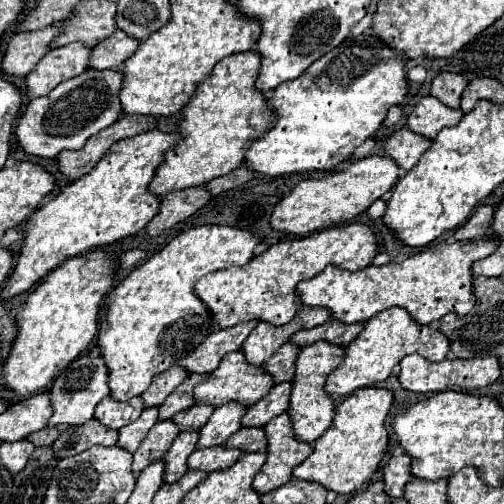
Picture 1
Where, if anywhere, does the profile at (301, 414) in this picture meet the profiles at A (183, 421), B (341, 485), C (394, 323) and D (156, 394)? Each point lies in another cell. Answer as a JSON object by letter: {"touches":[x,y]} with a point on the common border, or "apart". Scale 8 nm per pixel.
{"A":"apart","B":{"touches":[331,425]},"C":{"touches":[332,372]},"D":"apart"}

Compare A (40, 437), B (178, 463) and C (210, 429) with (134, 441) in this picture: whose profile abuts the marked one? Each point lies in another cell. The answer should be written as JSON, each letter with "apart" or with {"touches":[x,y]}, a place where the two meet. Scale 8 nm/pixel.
{"A":"apart","B":"apart","C":"apart"}

